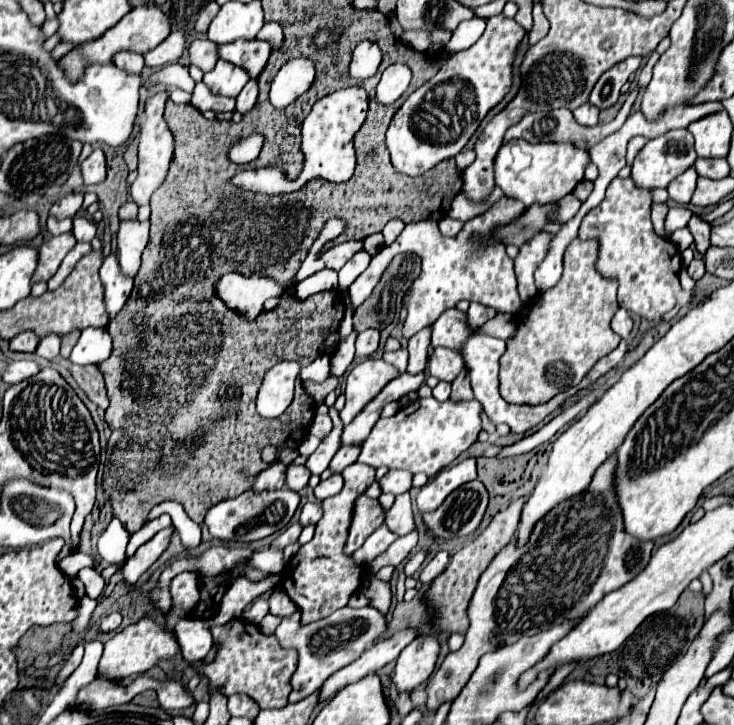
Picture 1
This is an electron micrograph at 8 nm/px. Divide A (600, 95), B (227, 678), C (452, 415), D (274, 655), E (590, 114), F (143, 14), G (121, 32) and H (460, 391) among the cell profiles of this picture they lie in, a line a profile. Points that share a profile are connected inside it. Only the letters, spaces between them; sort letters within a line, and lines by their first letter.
A
B D
C
E
F G
H

